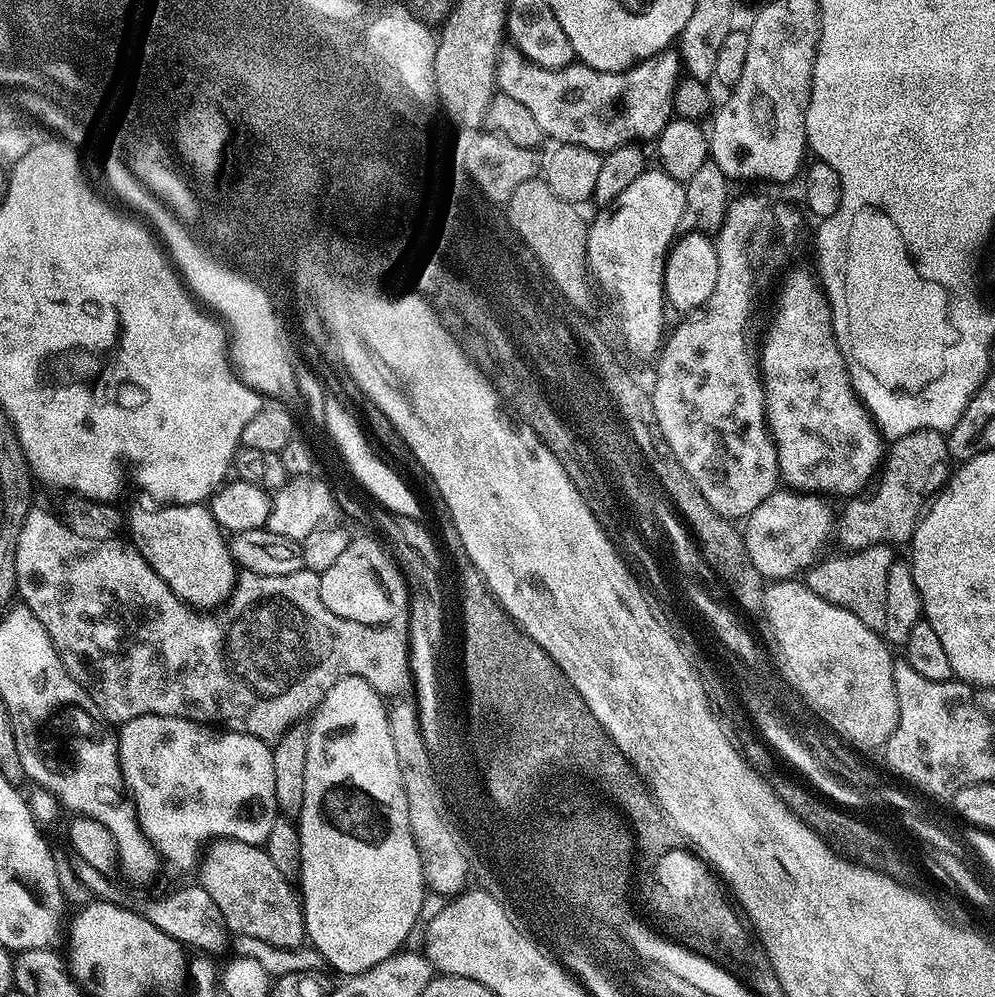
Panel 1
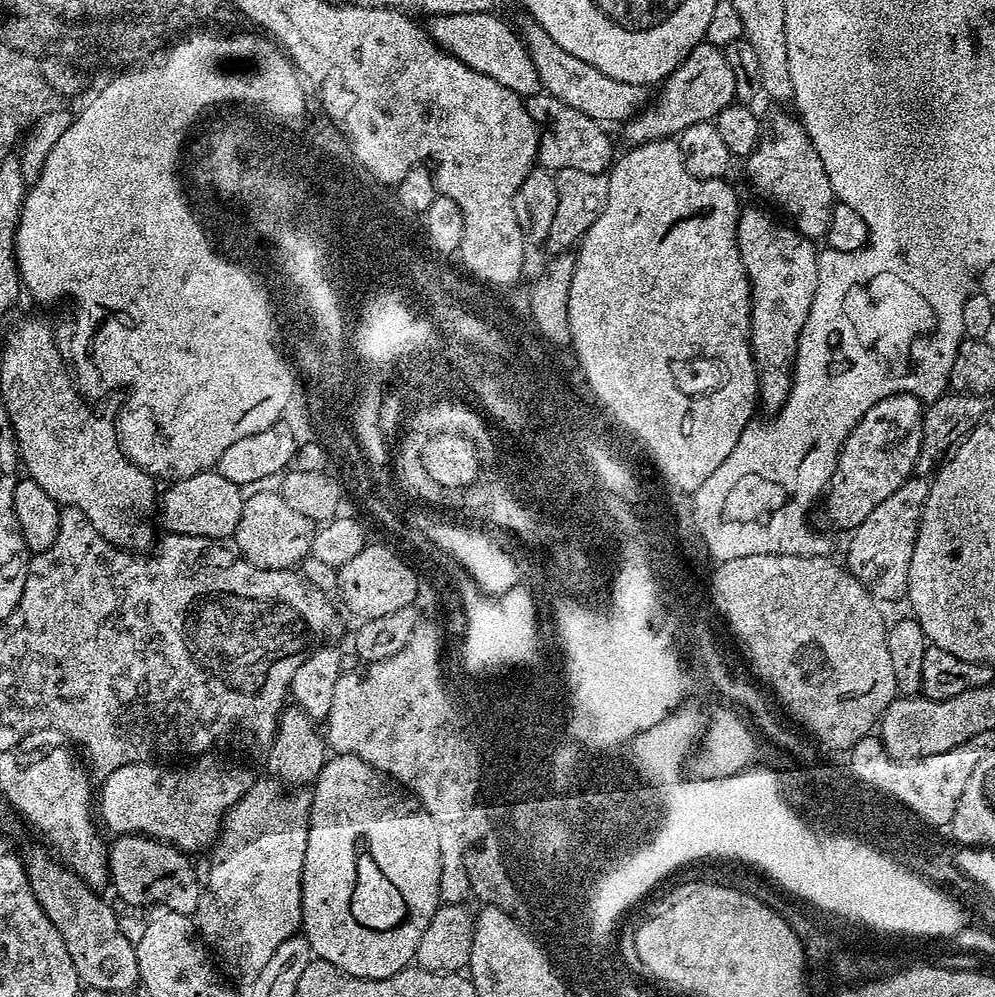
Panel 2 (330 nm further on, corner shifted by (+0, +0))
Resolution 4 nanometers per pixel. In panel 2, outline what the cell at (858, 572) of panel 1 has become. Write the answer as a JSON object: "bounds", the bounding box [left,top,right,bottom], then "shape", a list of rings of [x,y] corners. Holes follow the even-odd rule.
{"bounds":[846,478,930,602],"shape":[[[910,478],[890,498],[882,498],[870,514],[851,533],[846,567],[853,578],[872,595],[877,602],[901,600],[908,595],[910,558],[914,554],[914,542],[920,529],[920,514],[928,497],[930,484],[924,478]]]}

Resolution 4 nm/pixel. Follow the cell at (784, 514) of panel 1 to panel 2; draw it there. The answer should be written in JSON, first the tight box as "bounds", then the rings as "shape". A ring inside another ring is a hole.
{"bounds":[822,396,924,530],"shape":[[[887,396],[870,406],[870,410],[862,414],[854,430],[850,430],[846,442],[840,447],[836,469],[832,471],[831,481],[823,493],[822,504],[824,500],[824,508],[828,511],[829,518],[840,528],[855,530],[864,521],[866,514],[870,514],[870,510],[874,510],[874,506],[882,502],[882,498],[890,498],[890,494],[894,494],[894,490],[898,490],[898,486],[902,486],[913,475],[923,437],[924,408],[915,396]]]}

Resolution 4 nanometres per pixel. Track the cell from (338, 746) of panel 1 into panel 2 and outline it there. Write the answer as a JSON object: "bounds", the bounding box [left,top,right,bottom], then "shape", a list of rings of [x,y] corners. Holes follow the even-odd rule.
{"bounds":[300,754,441,980],"shape":[[[336,754],[325,759],[322,770],[318,774],[314,787],[310,792],[308,810],[308,841],[306,842],[306,858],[302,866],[302,882],[300,883],[300,922],[302,934],[312,947],[312,955],[317,960],[330,962],[347,976],[357,976],[367,980],[381,980],[398,974],[409,967],[416,959],[418,942],[422,942],[422,934],[426,934],[426,926],[430,926],[430,918],[434,918],[437,908],[441,907],[440,898],[440,855],[438,842],[441,829],[435,816],[430,815],[420,805],[420,801],[397,784],[391,776],[379,772],[362,758],[347,754]]]}

